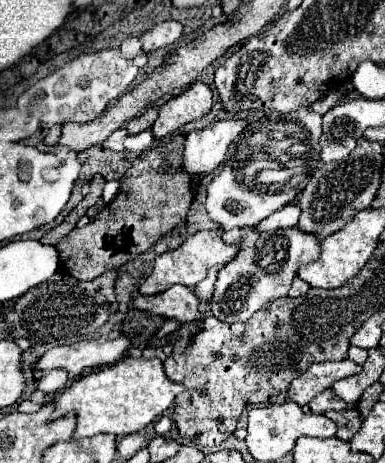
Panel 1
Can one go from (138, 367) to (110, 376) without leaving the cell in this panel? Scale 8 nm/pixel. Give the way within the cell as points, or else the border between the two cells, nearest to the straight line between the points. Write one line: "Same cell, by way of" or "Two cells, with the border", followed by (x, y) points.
Same cell, by way of (124, 367)

